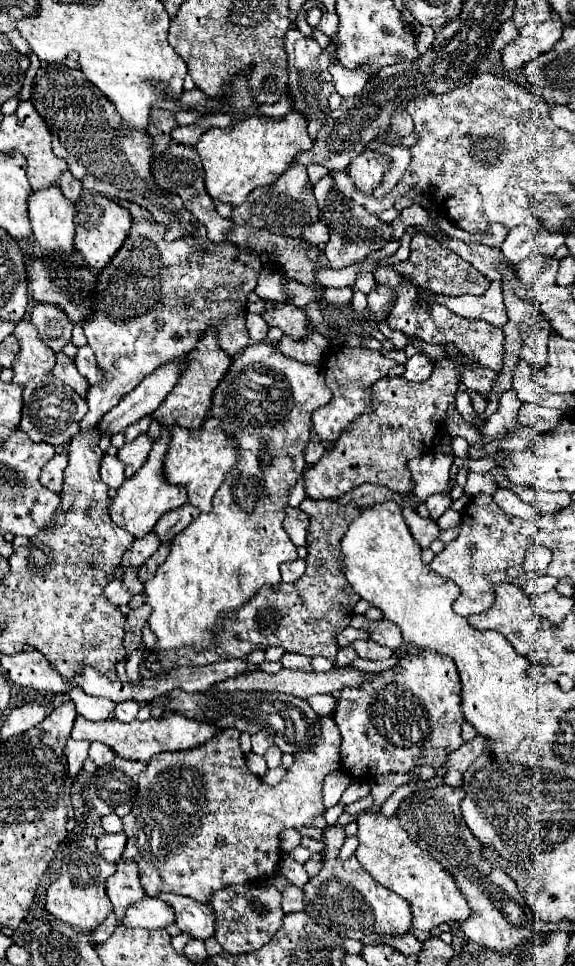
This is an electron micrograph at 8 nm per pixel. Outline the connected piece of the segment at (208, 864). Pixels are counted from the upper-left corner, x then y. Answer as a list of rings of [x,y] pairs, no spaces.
[[[321,718],[321,738],[315,748],[295,754],[295,764],[277,786],[267,786],[245,766],[245,754],[239,748],[239,730],[227,728],[211,738],[203,748],[191,752],[161,752],[153,756],[139,774],[139,792],[131,814],[123,818],[127,846],[123,860],[133,860],[139,866],[141,886],[147,896],[161,892],[189,896],[197,902],[209,902],[217,890],[235,884],[255,884],[261,878],[269,880],[281,862],[279,834],[285,828],[307,828],[317,816],[323,816],[323,778],[341,768],[341,736],[333,718]]]

